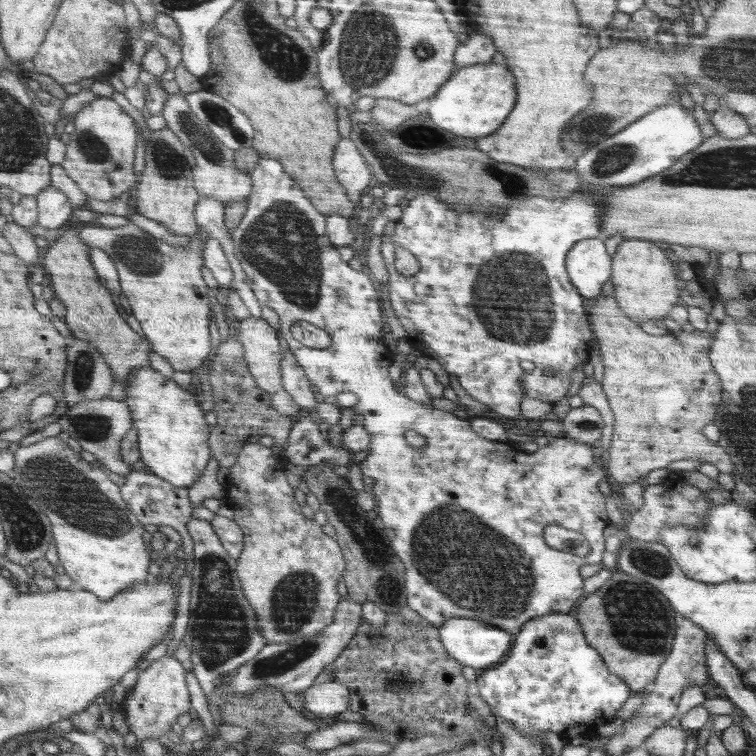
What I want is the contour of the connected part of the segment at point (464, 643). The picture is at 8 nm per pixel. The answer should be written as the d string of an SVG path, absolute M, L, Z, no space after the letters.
M470 618L450 619L448 624L441 624L441 642L445 645L446 652L463 666L470 666L475 670L483 671L492 667L492 664L502 662L506 652L512 646L512 633L506 629L494 628L479 620Z

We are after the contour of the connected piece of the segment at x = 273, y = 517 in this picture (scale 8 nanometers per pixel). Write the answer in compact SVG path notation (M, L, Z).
M258 442L246 445L235 464L229 468L225 490L228 506L234 510L233 521L244 536L244 548L237 558L237 574L240 576L246 599L257 613L258 631L266 637L266 643L288 641L318 636L330 626L342 600L342 580L346 570L346 558L335 537L326 532L326 524L318 524L314 516L306 516L302 500L298 500L297 474L290 459L278 452L278 448L266 447Z

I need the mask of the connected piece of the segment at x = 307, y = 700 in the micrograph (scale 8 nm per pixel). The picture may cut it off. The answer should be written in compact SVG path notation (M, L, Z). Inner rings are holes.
M342 683L313 685L303 696L306 710L318 717L333 717L349 710L349 693Z

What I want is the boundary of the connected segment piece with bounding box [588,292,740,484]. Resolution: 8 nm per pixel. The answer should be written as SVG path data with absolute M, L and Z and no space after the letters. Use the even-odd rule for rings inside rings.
M610 292L609 296L598 295L597 298L590 299L591 305L588 306L590 321L594 322L593 328L596 332L596 347L601 352L604 366L601 386L614 414L612 440L604 456L610 476L621 484L630 484L646 477L652 470L664 469L672 462L685 458L704 459L706 463L713 464L720 473L740 476L729 453L702 433L702 428L712 423L714 416L718 414L722 398L721 378L718 378L717 371L709 358L709 351L714 342L712 334L700 330L693 332L693 329L692 334L687 334L687 328L671 327L666 336L658 338L650 336L650 333L641 330L641 324L626 317L614 300L616 298ZM679 331L684 335L682 344L678 340Z

